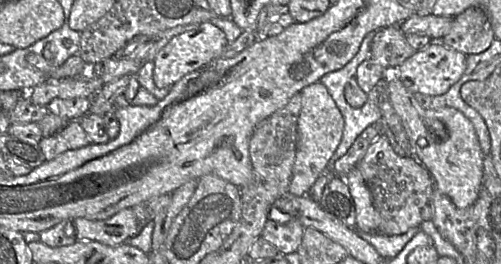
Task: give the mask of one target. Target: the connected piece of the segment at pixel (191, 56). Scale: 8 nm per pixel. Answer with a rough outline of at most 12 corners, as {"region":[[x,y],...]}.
{"region":[[201,22],[155,55],[153,80],[171,87],[217,59],[223,30]]}

